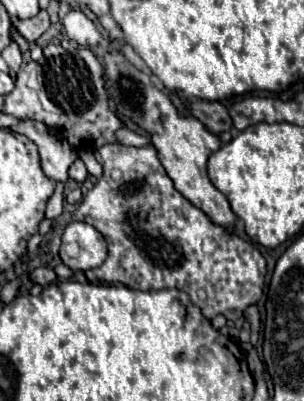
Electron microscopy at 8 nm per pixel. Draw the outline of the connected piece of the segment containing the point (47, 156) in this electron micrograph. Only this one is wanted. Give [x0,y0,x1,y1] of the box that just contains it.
[18,121,78,183]

